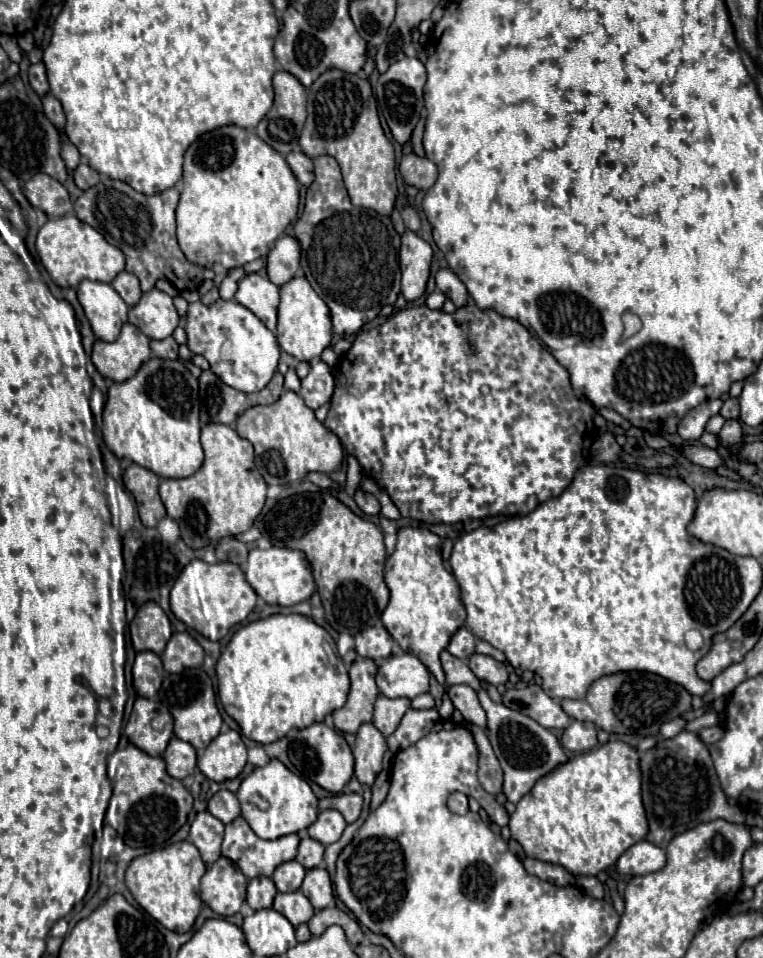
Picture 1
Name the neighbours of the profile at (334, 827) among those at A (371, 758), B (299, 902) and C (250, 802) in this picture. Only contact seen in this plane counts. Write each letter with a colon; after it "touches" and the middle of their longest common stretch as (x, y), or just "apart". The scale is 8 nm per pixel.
A: apart
B: apart
C: touches (313, 821)

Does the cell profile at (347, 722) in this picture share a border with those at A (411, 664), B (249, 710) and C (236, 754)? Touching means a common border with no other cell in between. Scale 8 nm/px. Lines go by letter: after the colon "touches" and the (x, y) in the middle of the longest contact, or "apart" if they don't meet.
A: touches (375, 679)
B: touches (348, 691)
C: apart

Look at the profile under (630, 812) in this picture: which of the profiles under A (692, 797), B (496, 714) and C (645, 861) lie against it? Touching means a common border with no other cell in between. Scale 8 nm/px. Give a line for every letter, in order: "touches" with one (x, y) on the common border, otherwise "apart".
A: touches (642, 798)
B: touches (542, 776)
C: touches (626, 850)

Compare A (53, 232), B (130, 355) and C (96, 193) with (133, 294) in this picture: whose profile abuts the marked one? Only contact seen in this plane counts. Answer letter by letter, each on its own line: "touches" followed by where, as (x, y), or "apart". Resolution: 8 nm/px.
A: touches (117, 274)
B: apart
C: touches (136, 277)

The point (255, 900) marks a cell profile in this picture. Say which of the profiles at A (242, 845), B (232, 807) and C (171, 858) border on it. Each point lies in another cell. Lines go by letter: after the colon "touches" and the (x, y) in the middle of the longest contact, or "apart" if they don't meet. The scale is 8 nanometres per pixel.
A: touches (260, 875)
B: apart
C: apart

